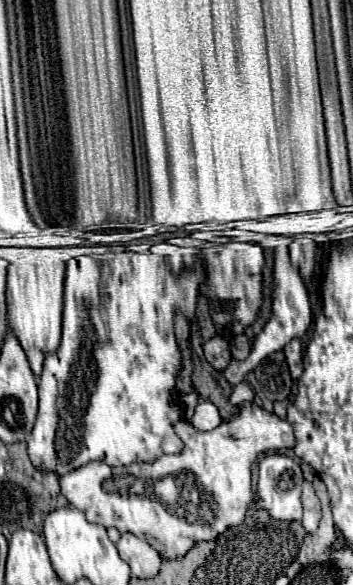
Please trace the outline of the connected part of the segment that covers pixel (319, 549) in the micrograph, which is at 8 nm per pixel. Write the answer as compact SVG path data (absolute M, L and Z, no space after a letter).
M314 477L312 481L314 489L316 489L316 495L322 503L322 521L320 521L320 527L316 533L308 535L300 547L300 553L298 553L298 561L302 565L310 565L316 561L316 557L320 557L322 553L326 553L328 549L332 549L334 541L336 541L336 531L334 531L334 523L332 523L332 513L330 513L330 499L328 499L328 491L326 491L326 485Z

